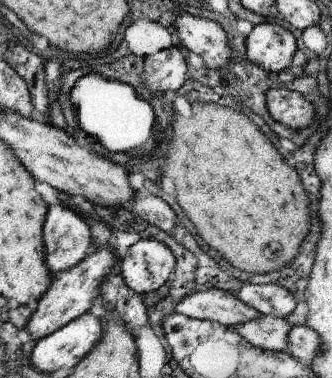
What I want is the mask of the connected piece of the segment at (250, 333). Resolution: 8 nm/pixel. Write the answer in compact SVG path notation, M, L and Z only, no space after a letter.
M262 316L252 322L240 324L232 330L238 332L242 338L246 338L248 344L252 344L264 352L286 352L288 354L290 328L292 326L288 326L286 320L282 320L282 318Z

